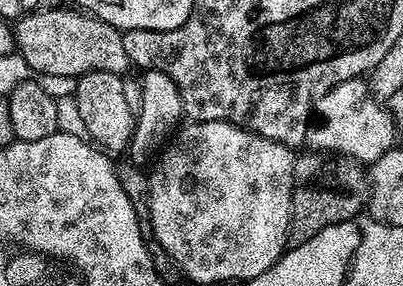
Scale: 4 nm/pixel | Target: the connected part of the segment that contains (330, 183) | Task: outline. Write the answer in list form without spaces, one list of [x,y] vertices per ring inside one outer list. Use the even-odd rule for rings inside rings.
[[[306,151],[303,157],[301,154],[294,158],[294,180],[288,238],[291,246],[308,243],[308,239],[312,239],[312,235],[320,235],[324,227],[353,221],[367,208],[370,200],[370,178],[367,170],[351,157]],[[338,185],[350,185],[350,193],[345,193]]]

